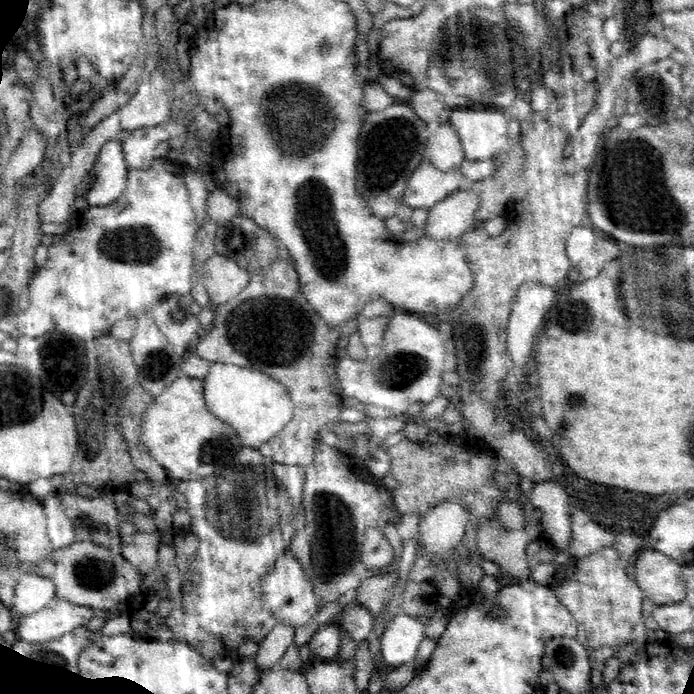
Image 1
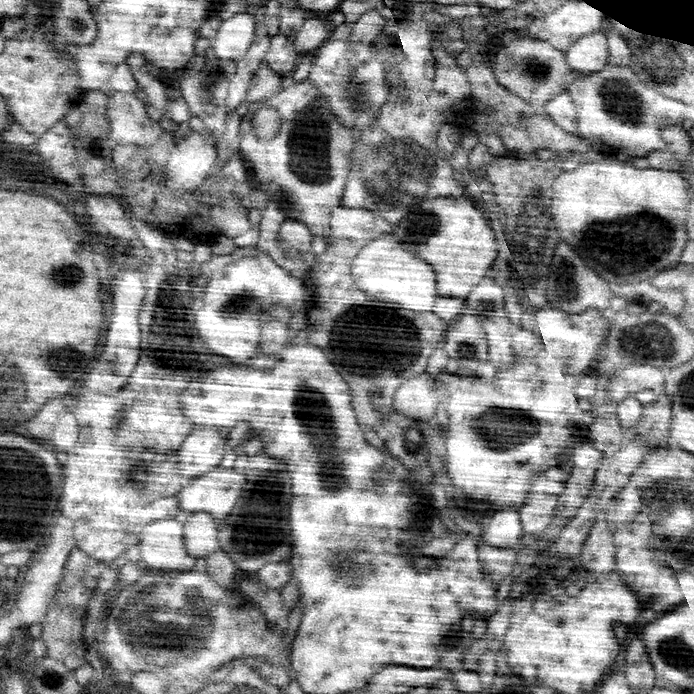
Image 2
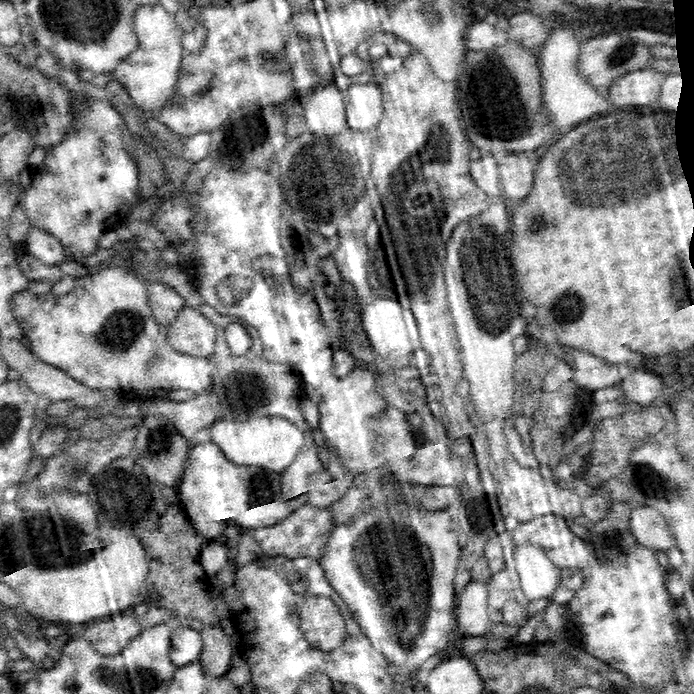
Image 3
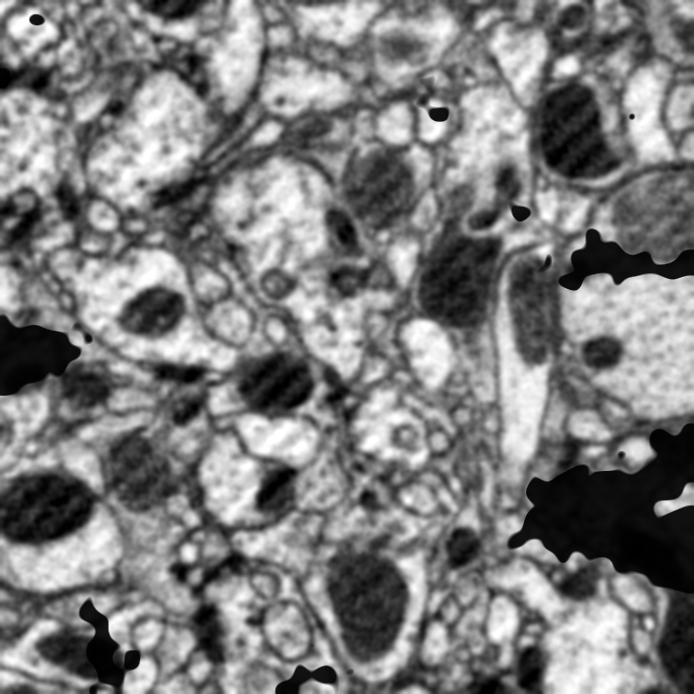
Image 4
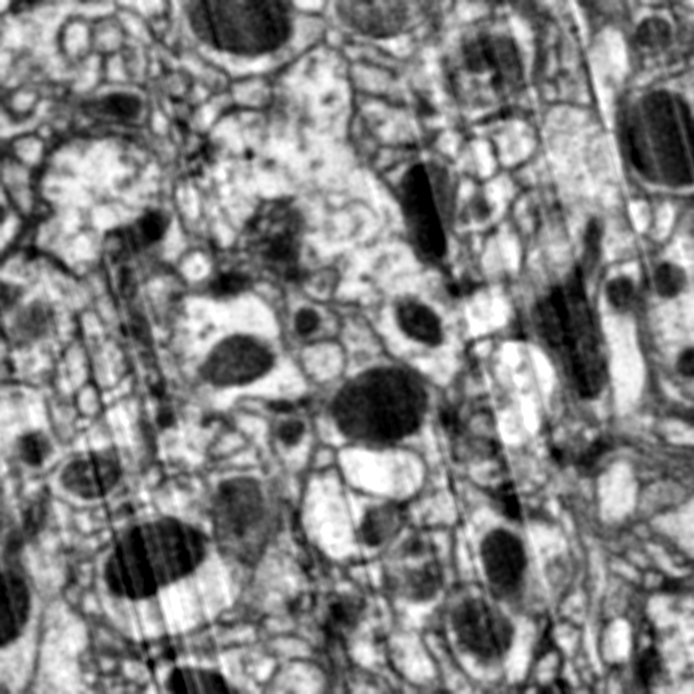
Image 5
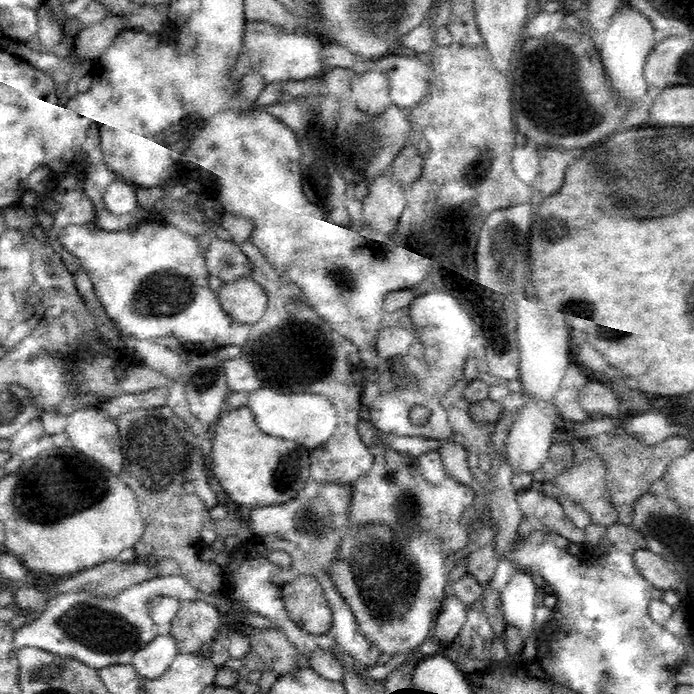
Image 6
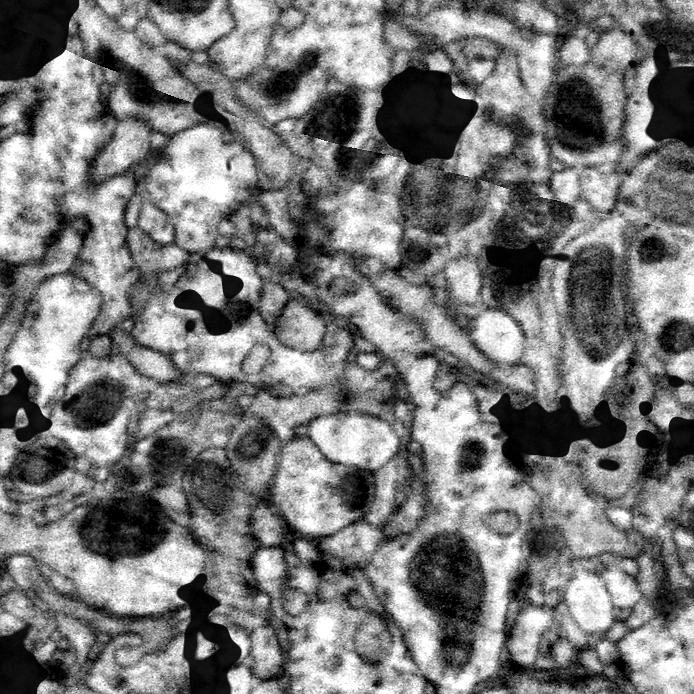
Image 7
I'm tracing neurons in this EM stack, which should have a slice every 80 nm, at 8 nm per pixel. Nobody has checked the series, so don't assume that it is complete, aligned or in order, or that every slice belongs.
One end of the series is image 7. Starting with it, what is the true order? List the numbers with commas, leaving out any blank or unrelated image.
7, 3, 4, 6, 5, 2, 1

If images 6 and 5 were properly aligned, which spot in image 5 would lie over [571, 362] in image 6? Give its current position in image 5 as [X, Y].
[656, 398]

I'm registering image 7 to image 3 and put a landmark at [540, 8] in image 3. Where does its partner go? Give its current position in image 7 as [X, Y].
[637, 25]

